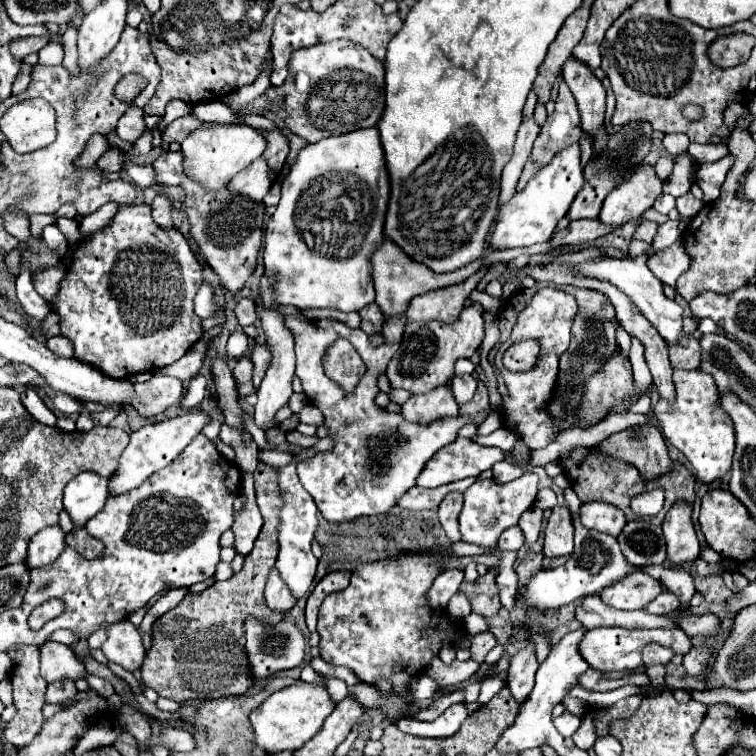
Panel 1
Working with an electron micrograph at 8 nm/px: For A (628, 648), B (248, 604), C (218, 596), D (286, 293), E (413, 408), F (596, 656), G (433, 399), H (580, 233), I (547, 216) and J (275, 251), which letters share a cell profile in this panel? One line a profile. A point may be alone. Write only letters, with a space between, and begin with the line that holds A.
A F
B C
D J
E G
H
I

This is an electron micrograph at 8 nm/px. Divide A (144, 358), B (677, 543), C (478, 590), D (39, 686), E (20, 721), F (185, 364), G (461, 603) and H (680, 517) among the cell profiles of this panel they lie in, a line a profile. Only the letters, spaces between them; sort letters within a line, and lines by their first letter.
A
B H
C
D E
F
G

